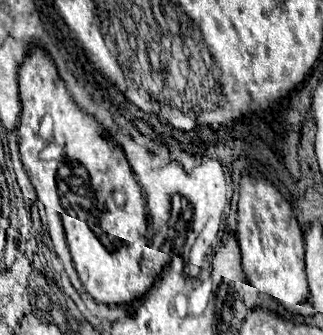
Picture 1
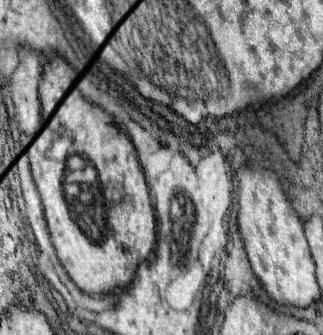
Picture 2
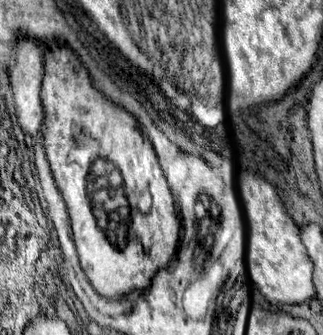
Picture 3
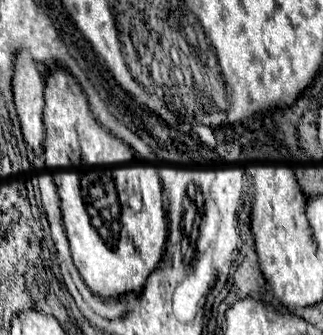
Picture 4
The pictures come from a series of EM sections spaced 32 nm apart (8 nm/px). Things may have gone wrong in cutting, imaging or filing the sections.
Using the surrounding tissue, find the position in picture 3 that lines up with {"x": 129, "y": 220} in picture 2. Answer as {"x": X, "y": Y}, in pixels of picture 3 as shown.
{"x": 152, "y": 227}

